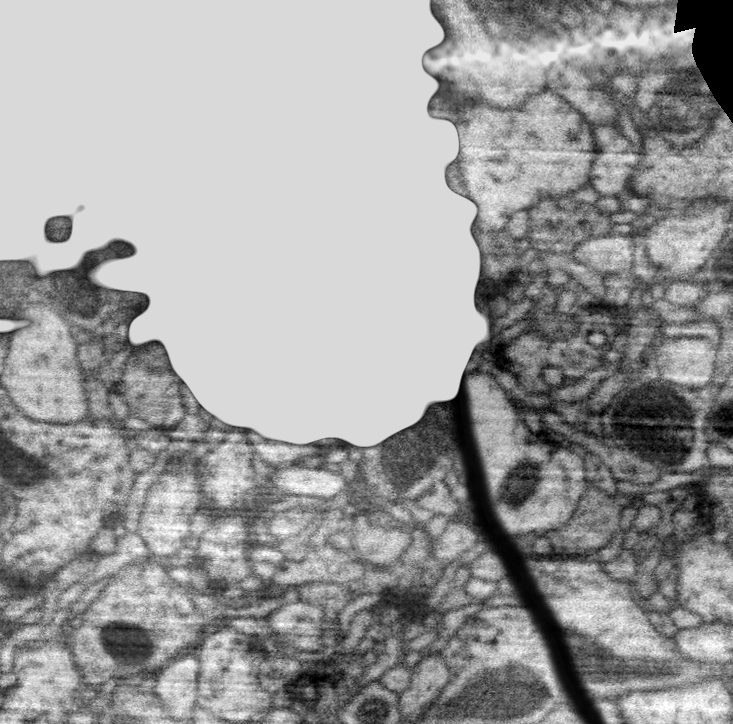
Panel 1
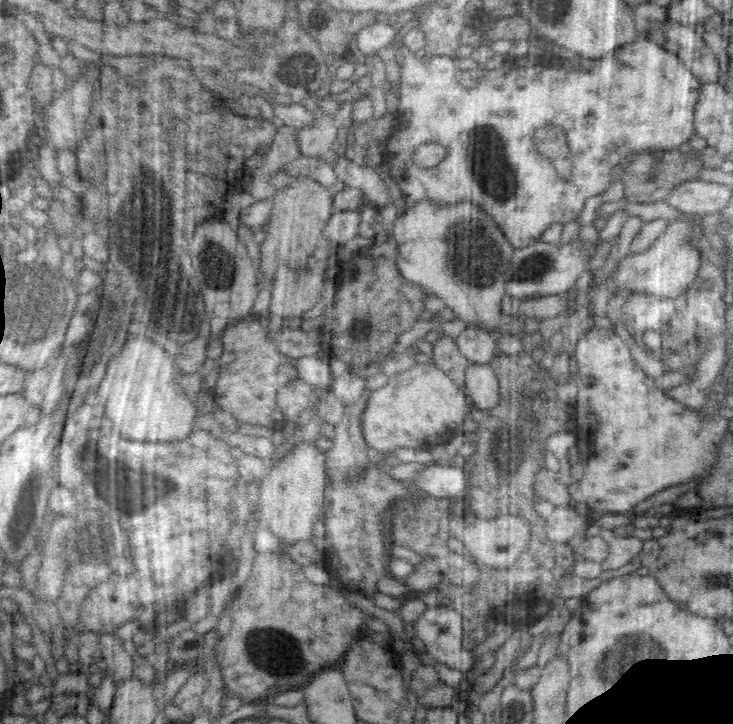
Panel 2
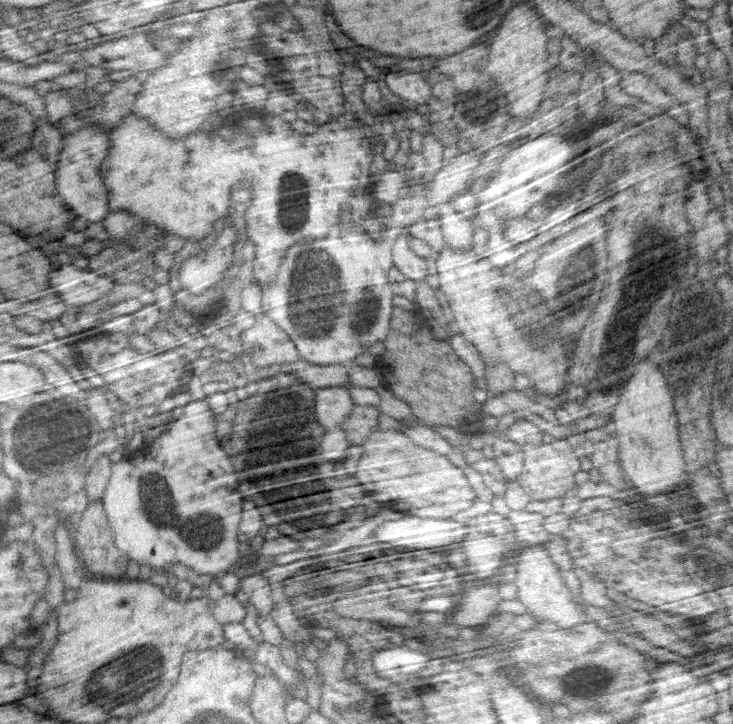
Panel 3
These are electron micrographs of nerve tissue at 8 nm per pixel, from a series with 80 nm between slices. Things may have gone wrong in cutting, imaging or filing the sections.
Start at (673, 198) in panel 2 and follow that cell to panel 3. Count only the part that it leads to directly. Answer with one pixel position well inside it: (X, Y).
(75, 287)

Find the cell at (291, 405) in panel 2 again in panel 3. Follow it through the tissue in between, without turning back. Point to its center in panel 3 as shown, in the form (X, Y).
(507, 453)

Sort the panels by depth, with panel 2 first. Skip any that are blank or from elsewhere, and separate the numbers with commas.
2, 1, 3

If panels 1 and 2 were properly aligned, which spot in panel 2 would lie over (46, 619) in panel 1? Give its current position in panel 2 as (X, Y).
(191, 639)

